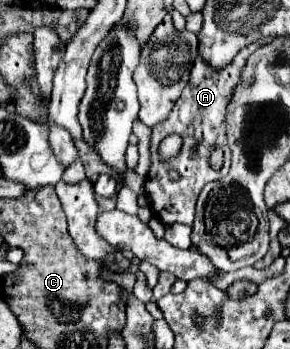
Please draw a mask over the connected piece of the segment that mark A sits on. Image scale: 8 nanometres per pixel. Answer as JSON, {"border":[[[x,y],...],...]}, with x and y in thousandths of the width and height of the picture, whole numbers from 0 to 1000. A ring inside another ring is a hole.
{"border":[[[900,109],[859,132],[845,132],[845,143],[831,143],[803,178],[790,189],[776,189],[769,201],[728,201],[728,189],[679,160],[652,235],[631,258],[631,269],[617,275],[617,287],[603,292],[590,327],[576,332],[576,344],[548,350],[528,372],[521,372],[521,481],[514,481],[514,510],[521,521],[576,521],[583,510],[583,487],[603,487],[617,499],[617,516],[603,527],[500,527],[500,556],[514,567],[514,596],[528,607],[534,625],[548,625],[569,648],[624,636],[645,648],[666,648],[666,625],[672,625],[672,579],[686,550],[700,544],[700,533],[769,510],[790,493],[790,470],[797,470],[797,436],[783,430],[783,395],[776,395],[776,321],[783,321],[783,298],[797,287],[797,269],[810,258],[810,241],[831,229],[831,201],[852,178],[852,166],[893,143],[900,132],[928,126],[941,109]],[[583,384],[617,384],[631,395],[631,430],[610,453],[583,458],[576,470],[548,464],[548,441],[541,441],[541,418],[548,407],[583,390]],[[734,418],[762,418],[776,430],[776,470],[755,493],[728,487],[721,473],[724,433]]]}

